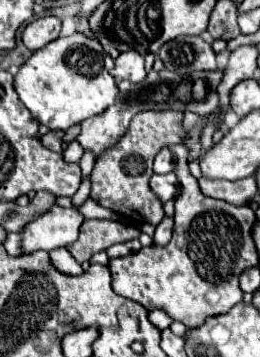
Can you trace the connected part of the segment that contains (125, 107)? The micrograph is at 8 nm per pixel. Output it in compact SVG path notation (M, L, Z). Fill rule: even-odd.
M153 70L147 74L143 84L131 84L129 80L121 80L117 84L119 96L115 104L109 106L105 114L83 120L77 140L85 152L91 150L95 158L99 158L107 148L111 148L111 144L115 144L115 140L119 140L119 136L123 136L123 132L127 132L127 124L133 120L133 116L143 110L189 110L205 118L217 108L217 84L221 76L223 76L221 70L193 72L183 78L175 76L175 72L169 72L169 70L161 70L161 72Z

